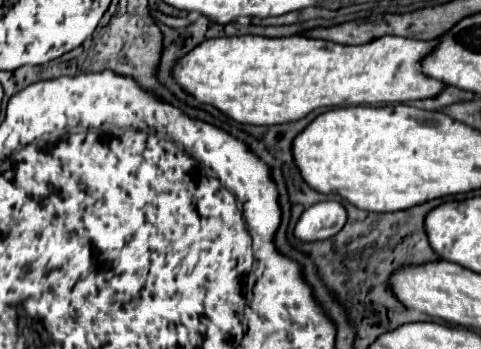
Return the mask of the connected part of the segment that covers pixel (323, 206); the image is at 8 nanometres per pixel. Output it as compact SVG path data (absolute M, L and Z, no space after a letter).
M334 200L318 202L302 212L300 220L296 222L294 236L302 242L332 238L342 230L344 222L346 222L346 210L340 202Z

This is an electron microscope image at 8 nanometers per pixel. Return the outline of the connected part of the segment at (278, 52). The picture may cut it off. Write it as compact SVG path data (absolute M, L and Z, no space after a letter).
M222 36L210 38L192 48L188 54L176 60L172 68L174 82L194 96L202 104L210 104L224 112L228 118L242 124L284 124L304 118L316 108L356 106L356 104L398 104L420 98L436 96L444 84L428 78L420 72L420 60L432 50L432 42L382 36L372 44L344 46L328 40L316 40L306 36L288 38L264 38L264 36Z

